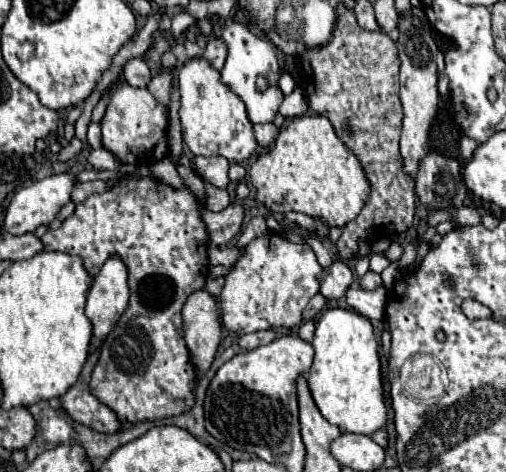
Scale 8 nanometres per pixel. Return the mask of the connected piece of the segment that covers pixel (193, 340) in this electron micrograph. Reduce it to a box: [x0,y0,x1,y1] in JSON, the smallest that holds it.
[182,289,222,375]

